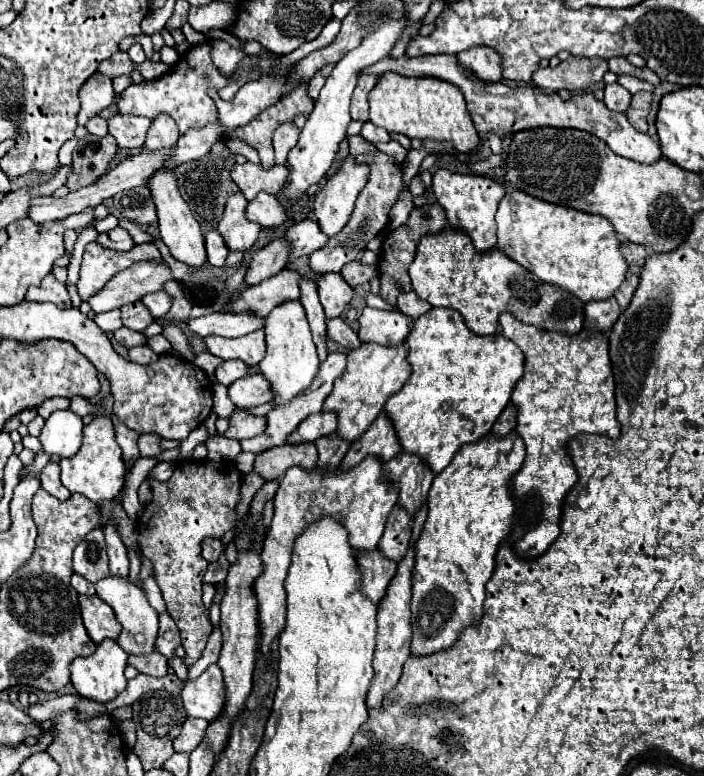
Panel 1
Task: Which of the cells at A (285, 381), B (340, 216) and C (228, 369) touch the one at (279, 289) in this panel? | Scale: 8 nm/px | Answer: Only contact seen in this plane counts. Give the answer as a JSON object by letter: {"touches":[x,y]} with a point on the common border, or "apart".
{"A":{"touches":[280,304]},"B":"apart","C":"apart"}

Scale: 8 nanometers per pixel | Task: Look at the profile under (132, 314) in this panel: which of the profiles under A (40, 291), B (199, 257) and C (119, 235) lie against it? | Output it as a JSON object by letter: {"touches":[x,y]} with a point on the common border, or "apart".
{"A":"apart","B":"apart","C":"apart"}

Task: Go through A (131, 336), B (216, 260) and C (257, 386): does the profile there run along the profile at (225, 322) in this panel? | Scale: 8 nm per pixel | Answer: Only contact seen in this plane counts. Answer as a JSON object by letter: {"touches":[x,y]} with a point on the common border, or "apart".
{"A":"apart","B":"apart","C":"apart"}

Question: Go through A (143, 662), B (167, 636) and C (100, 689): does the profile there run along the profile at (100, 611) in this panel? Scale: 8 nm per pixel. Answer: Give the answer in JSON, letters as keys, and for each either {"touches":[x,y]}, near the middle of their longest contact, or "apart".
{"A":"apart","B":"apart","C":{"touches":[105,639]}}

